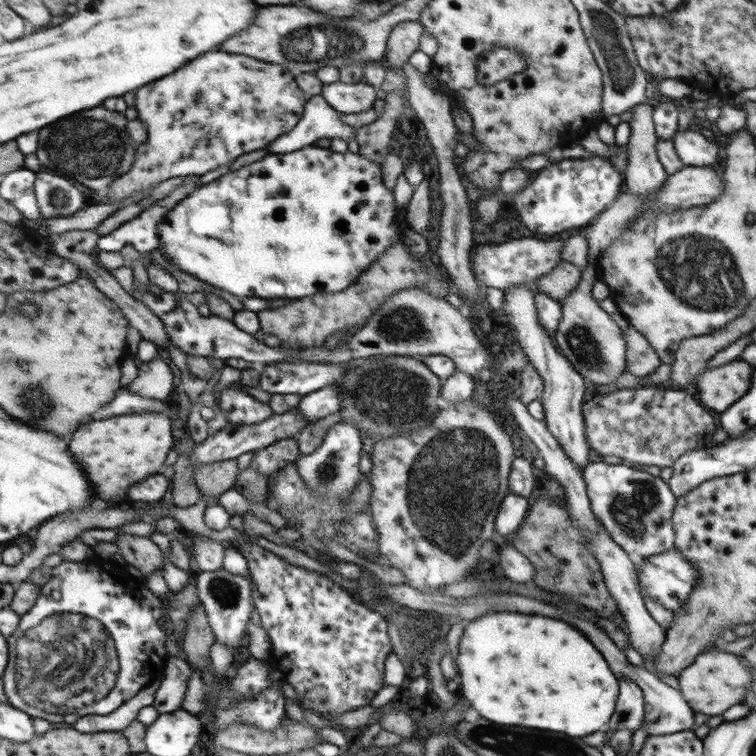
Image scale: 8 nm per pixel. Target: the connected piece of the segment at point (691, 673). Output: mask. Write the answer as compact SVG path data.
M708 649L700 653L691 665L677 674L679 680L677 688L680 689L684 700L692 708L694 714L718 716L735 704L742 703L747 693L751 692L754 681L751 671L751 667L741 655Z

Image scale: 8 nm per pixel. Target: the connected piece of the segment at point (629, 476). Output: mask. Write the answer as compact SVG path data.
M598 459L583 470L583 478L587 483L592 510L628 554L636 552L645 559L674 548L672 510L676 494L670 492L671 488L660 476L654 482L654 476L648 472L638 472L623 464L604 464Z

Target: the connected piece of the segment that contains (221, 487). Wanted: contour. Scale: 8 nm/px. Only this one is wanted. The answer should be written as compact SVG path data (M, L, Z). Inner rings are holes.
M237 459L222 460L196 465L194 479L204 496L218 500L224 492L236 488L241 472Z

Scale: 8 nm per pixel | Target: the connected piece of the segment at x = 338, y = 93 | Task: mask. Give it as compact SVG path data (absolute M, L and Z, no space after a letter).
M336 81L325 84L321 95L325 101L338 112L356 114L366 112L374 106L376 90L368 83L346 84Z

